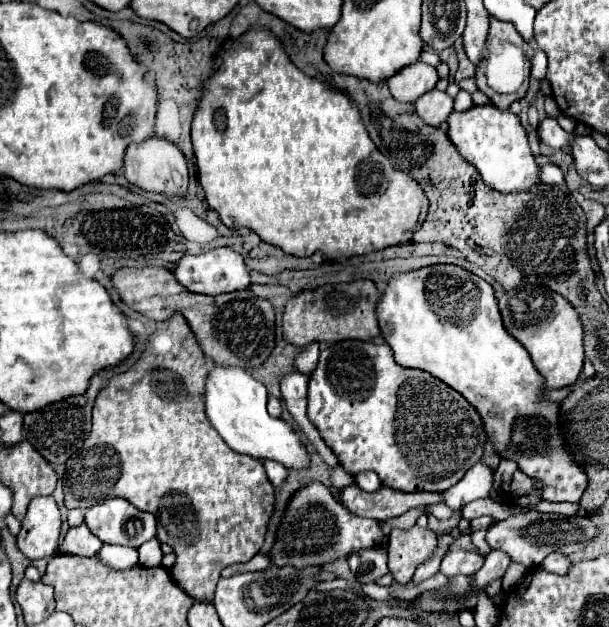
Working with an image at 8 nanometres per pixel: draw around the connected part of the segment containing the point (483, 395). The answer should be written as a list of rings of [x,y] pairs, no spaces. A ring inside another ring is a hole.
[[[434,264],[410,272],[396,272],[386,284],[386,292],[376,306],[378,326],[382,338],[394,352],[394,360],[400,366],[418,368],[440,378],[454,390],[458,390],[480,412],[488,434],[494,434],[498,442],[498,454],[518,462],[518,468],[538,478],[544,484],[542,498],[550,502],[578,502],[586,490],[586,474],[578,468],[572,456],[566,452],[564,440],[558,428],[558,404],[540,402],[542,376],[536,372],[528,352],[504,330],[502,316],[494,298],[492,286],[480,276],[454,266]]]

